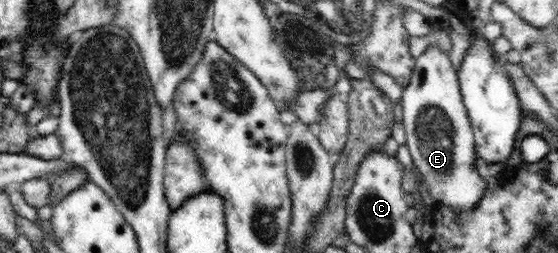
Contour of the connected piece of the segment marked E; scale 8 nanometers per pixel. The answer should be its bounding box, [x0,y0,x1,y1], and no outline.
[400,45,487,214]

